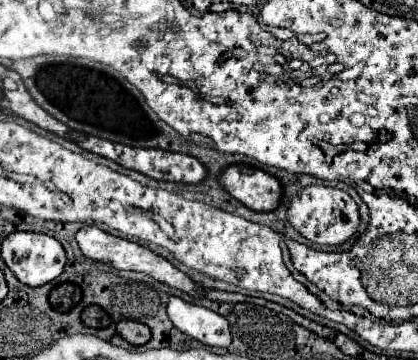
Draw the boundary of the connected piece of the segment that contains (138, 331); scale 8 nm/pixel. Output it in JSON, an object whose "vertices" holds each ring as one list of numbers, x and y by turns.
{"vertices":[[123,320,123,322,117,322,117,334,127,340,129,344,147,344,149,338,151,338,151,330,145,326,145,324,139,324,139,322,131,322,131,320]]}

